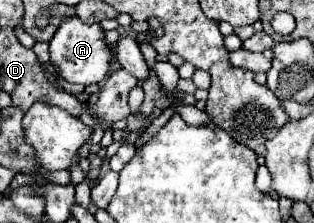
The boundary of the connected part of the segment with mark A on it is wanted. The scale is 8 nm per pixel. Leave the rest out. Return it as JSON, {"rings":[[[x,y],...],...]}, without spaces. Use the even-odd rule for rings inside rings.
{"rings":[[[69,16],[67,20],[63,20],[49,42],[49,52],[59,76],[63,76],[67,82],[89,86],[101,82],[109,72],[111,52],[103,40],[103,30],[99,28],[99,24],[85,24],[83,20],[79,20],[79,16]]]}

